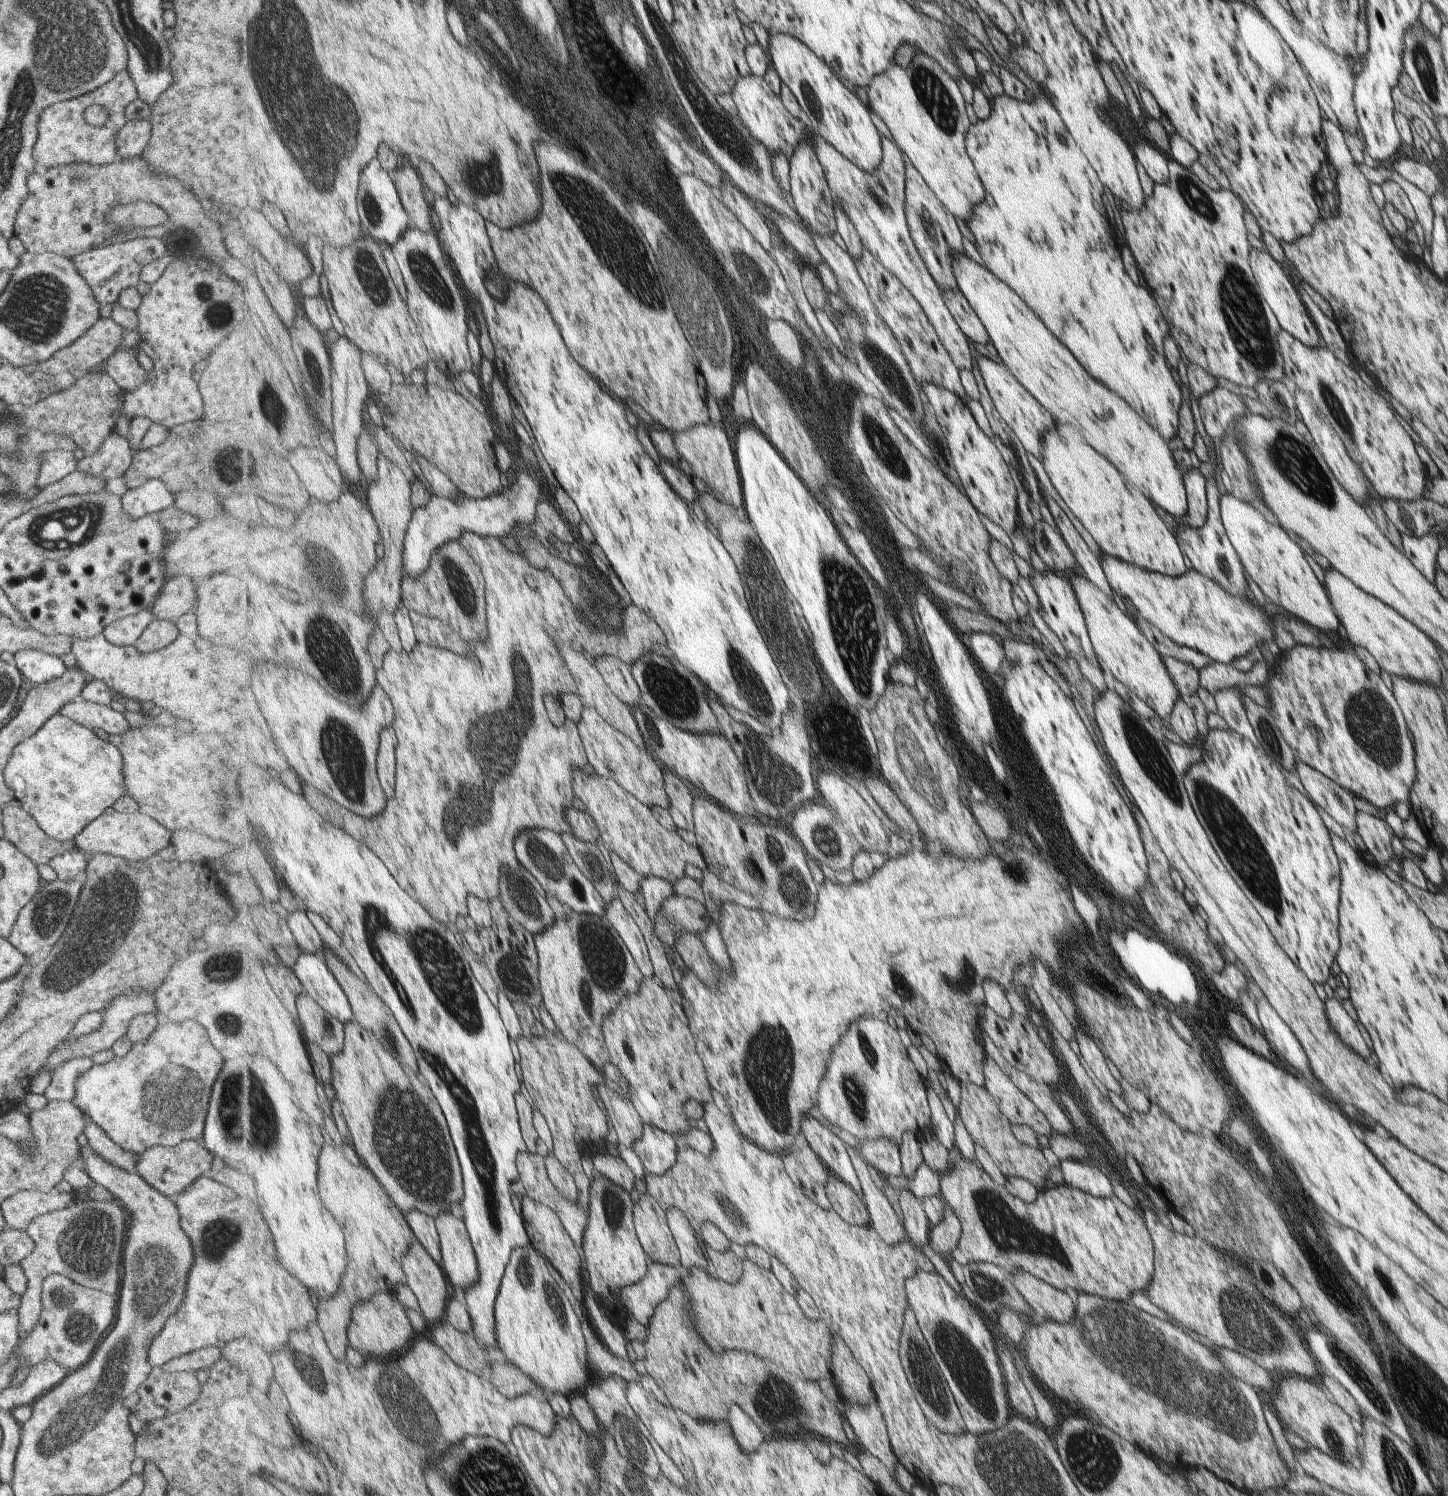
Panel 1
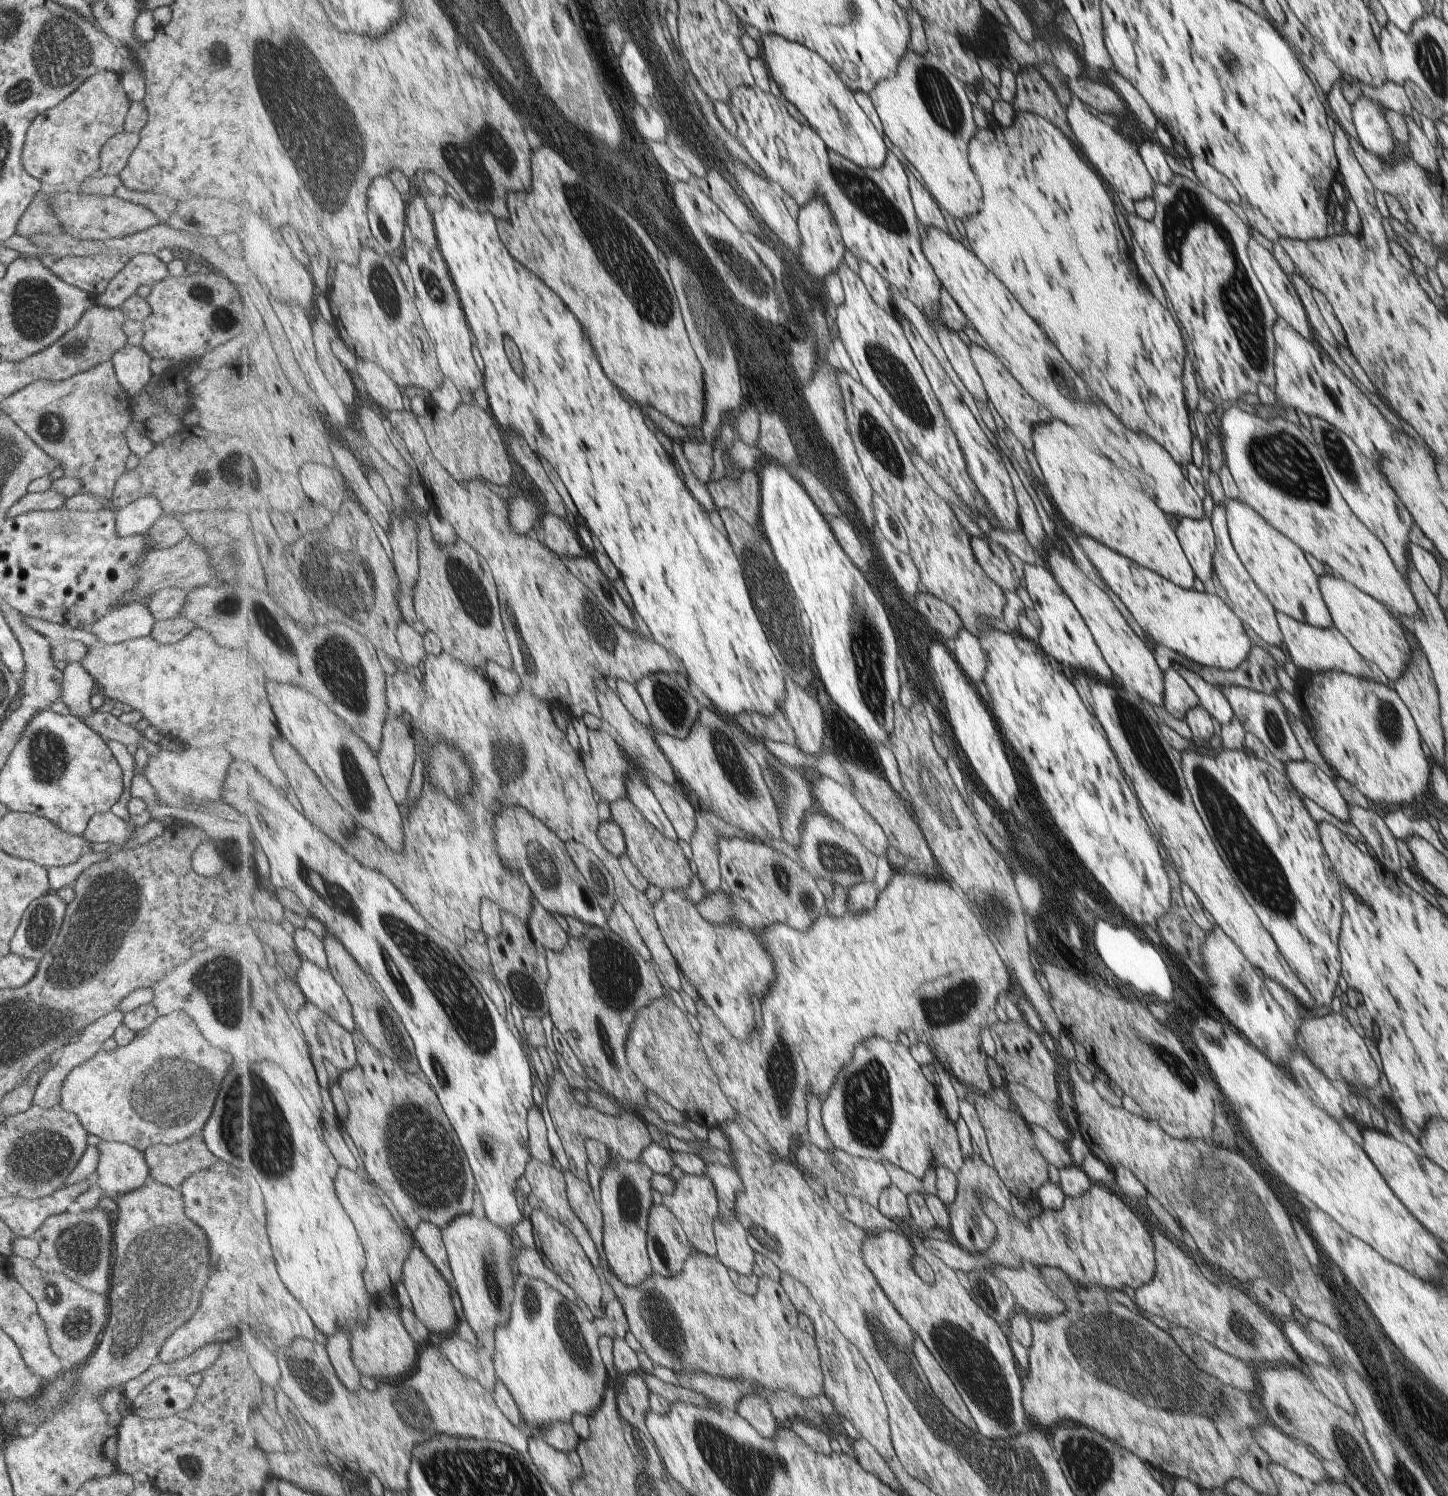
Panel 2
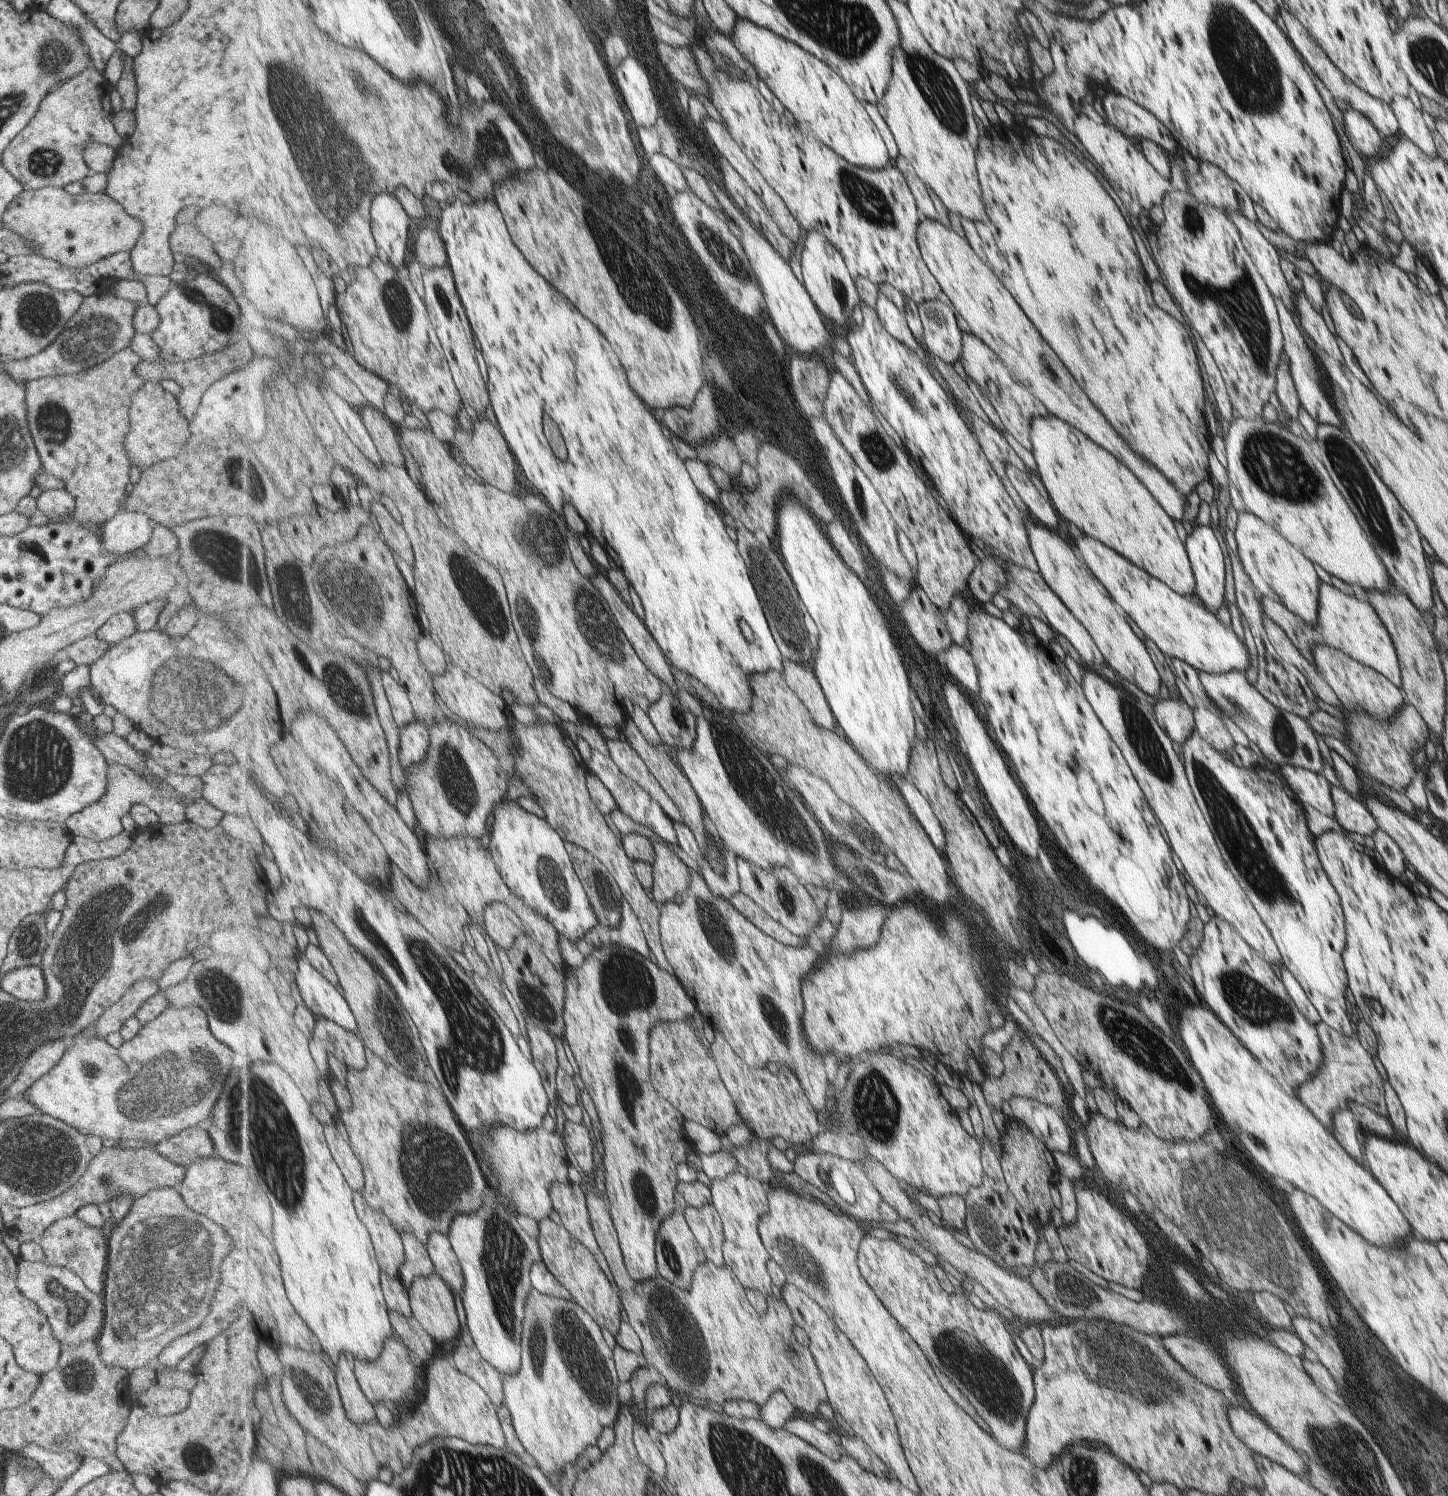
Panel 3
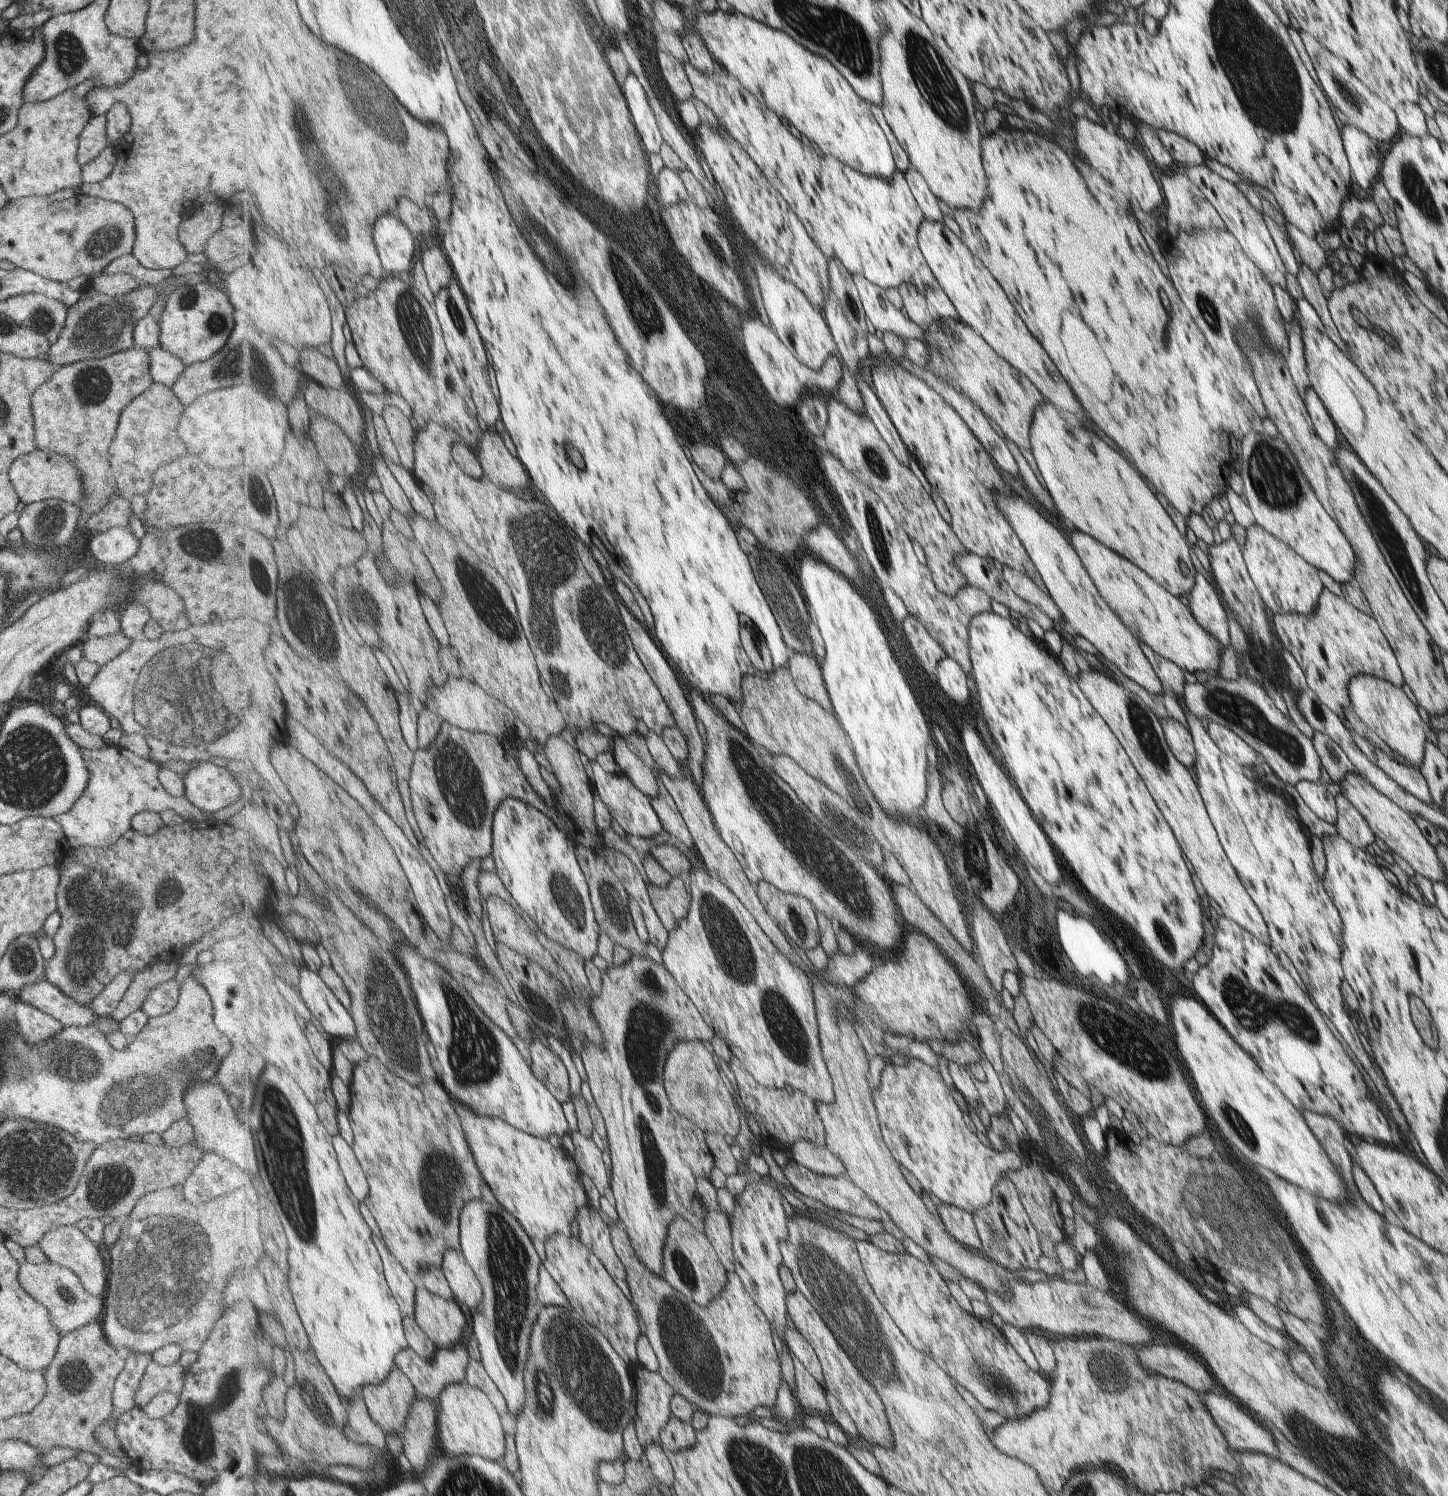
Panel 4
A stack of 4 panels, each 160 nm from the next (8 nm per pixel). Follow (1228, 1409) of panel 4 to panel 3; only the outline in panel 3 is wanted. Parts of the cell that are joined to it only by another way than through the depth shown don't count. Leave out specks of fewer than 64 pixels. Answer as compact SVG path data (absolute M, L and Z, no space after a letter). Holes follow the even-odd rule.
M1229 1405L1229 1424L1232 1432L1253 1453L1274 1463L1284 1465L1289 1472L1305 1477L1306 1465L1291 1446L1258 1416L1249 1414L1238 1405Z

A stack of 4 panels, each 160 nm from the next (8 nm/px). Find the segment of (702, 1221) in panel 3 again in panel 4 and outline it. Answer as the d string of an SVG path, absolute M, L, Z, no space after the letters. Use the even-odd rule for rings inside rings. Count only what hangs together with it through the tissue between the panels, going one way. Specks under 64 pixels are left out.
M707 1211L703 1218L705 1236L713 1243L719 1253L721 1264L728 1273L735 1272L733 1260L733 1238L731 1238L731 1222L729 1215L723 1211Z

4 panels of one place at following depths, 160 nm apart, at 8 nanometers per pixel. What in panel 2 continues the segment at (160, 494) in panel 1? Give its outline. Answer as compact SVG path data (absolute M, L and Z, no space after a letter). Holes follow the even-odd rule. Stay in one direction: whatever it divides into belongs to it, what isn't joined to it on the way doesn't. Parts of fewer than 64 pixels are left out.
M149 495L130 502L115 512L114 529L118 537L146 537L150 526L162 515L157 500Z

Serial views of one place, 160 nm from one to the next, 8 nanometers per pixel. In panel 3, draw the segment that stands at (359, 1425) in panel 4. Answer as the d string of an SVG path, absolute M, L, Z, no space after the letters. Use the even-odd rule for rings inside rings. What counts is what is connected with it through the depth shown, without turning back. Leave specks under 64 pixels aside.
M343 1355L335 1371L347 1419L356 1425L375 1423L377 1414L373 1410L373 1403L365 1396L354 1367L353 1360Z

